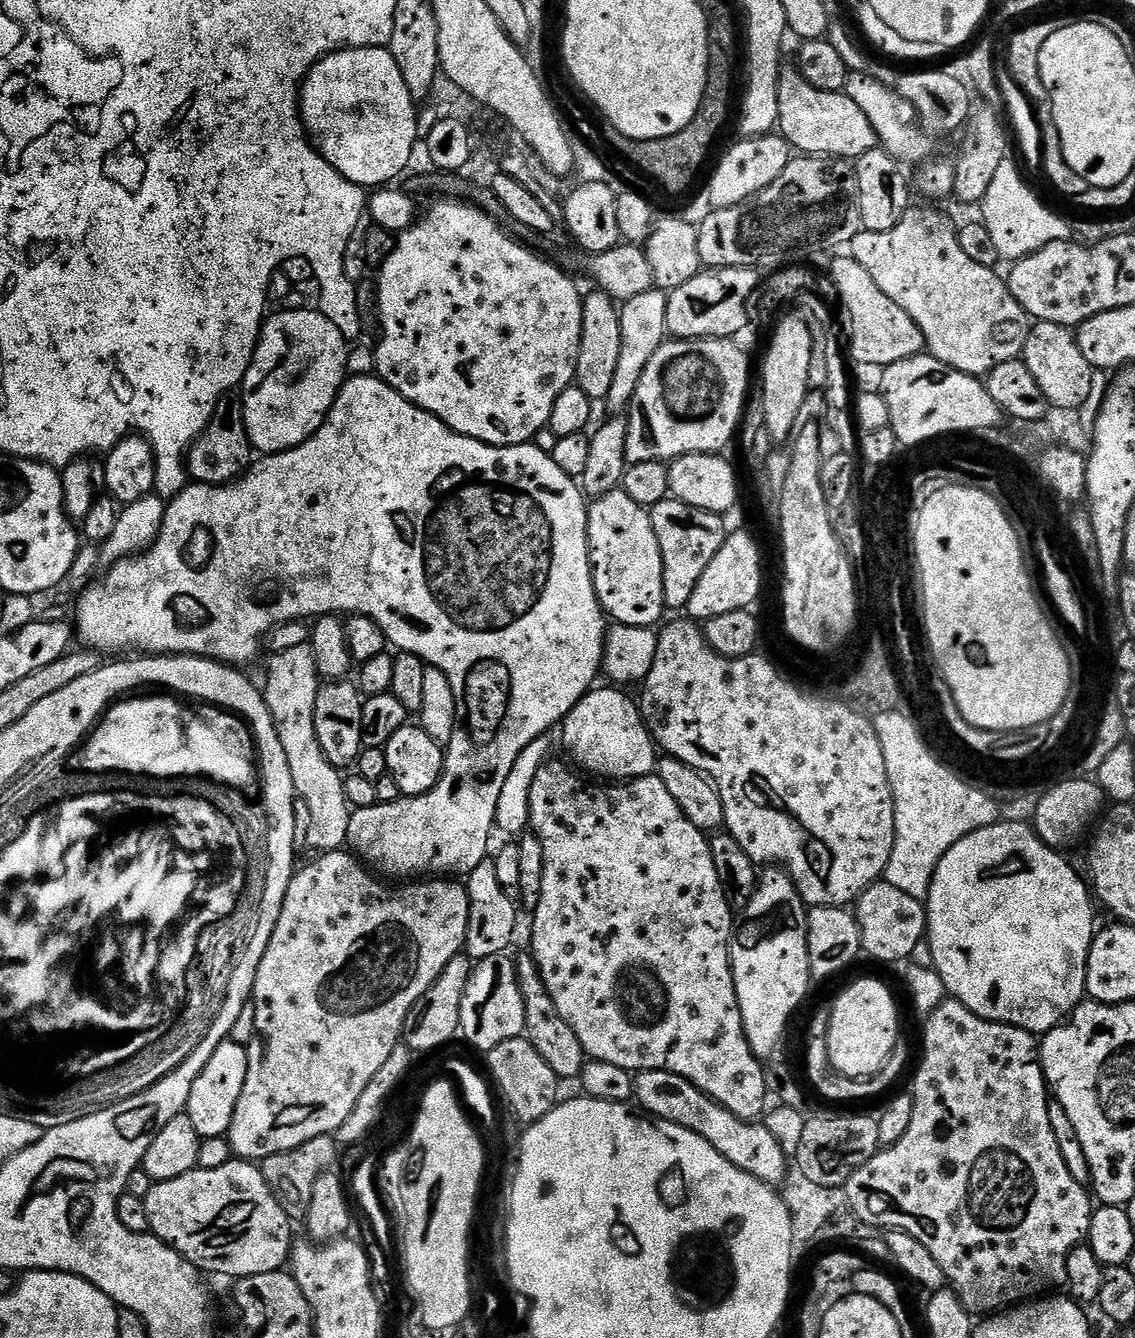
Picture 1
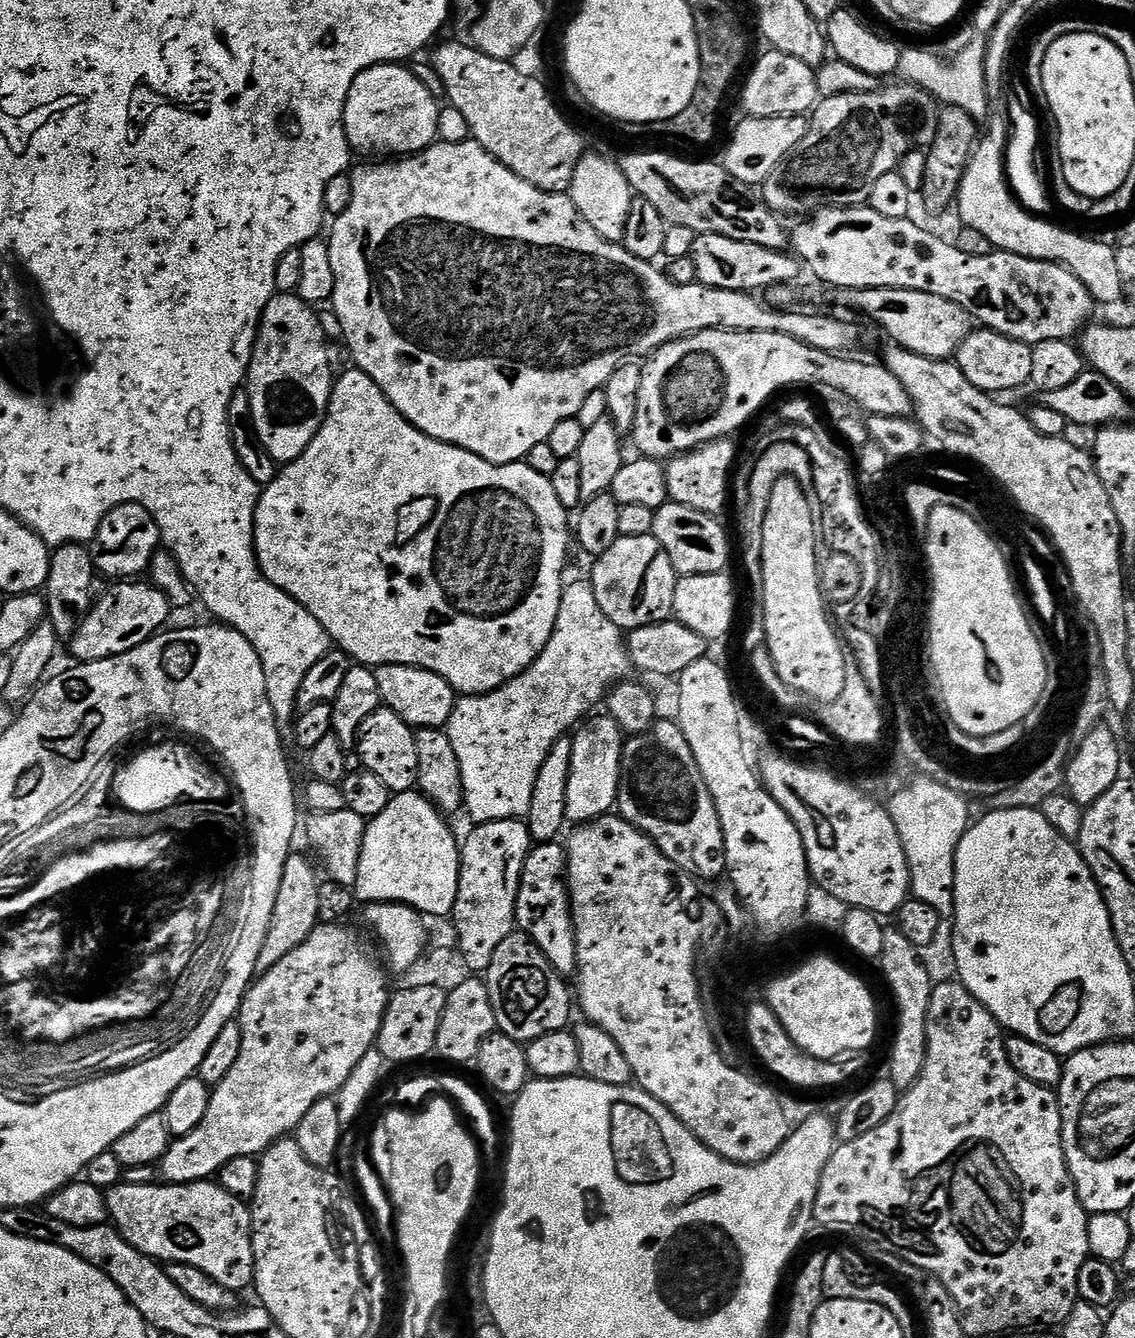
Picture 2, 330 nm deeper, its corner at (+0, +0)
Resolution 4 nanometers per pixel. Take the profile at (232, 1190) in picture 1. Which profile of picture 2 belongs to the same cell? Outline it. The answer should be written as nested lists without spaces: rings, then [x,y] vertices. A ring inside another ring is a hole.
[[[155,1182],[148,1185],[130,1185],[121,1183],[107,1189],[108,1215],[111,1223],[121,1232],[126,1242],[134,1246],[143,1256],[149,1256],[154,1261],[164,1264],[185,1264],[202,1270],[214,1282],[230,1289],[237,1294],[243,1293],[243,1288],[252,1288],[256,1274],[256,1259],[252,1249],[251,1239],[245,1238],[246,1216],[240,1213],[241,1201],[235,1199],[225,1188],[216,1182],[201,1182],[198,1184],[169,1184]]]

